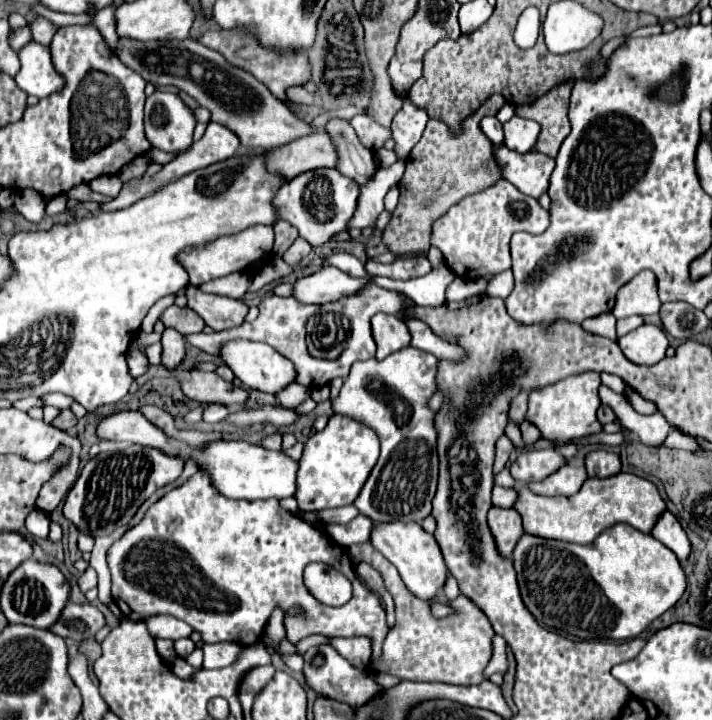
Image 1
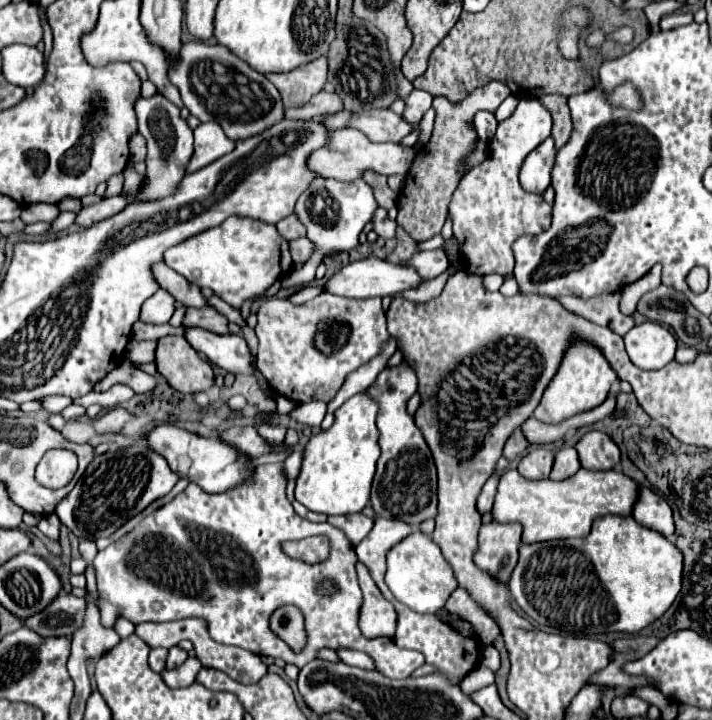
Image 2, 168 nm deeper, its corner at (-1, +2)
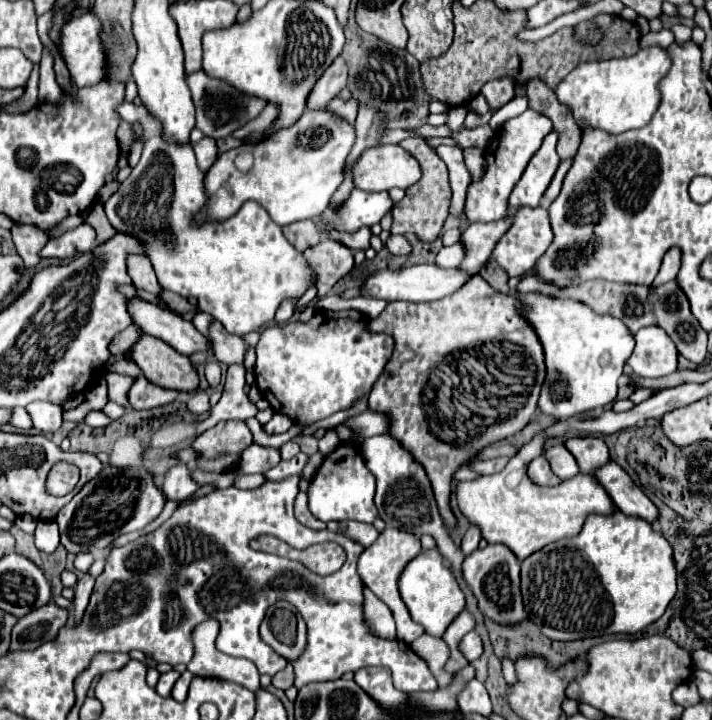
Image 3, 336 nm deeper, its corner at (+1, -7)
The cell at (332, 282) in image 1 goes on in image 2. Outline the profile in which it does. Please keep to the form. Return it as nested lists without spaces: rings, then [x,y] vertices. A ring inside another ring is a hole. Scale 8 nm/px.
[[[367,257],[355,263],[349,263],[347,267],[343,267],[339,273],[335,273],[327,285],[325,291],[329,293],[337,293],[343,297],[385,297],[385,295],[397,295],[403,293],[407,289],[415,289],[423,283],[423,277],[409,265],[397,265],[385,259],[377,259],[377,257]]]

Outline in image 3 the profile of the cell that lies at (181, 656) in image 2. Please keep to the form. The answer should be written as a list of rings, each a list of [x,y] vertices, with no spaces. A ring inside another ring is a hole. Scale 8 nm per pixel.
[[[169,670],[169,672],[161,674],[155,690],[157,690],[161,696],[169,696],[169,694],[171,694],[171,688],[173,688],[173,684],[175,684],[175,680],[177,680],[179,676],[181,676],[181,674],[179,674],[177,670]]]

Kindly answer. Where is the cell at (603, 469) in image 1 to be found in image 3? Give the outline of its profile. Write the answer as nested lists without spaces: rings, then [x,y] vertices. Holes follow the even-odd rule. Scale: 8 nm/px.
[[[569,438],[565,446],[573,452],[583,474],[593,474],[597,468],[605,466],[611,460],[607,444],[601,438]]]

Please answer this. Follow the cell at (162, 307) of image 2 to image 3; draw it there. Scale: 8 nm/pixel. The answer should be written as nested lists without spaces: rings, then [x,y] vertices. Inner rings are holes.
[[[131,324],[127,330],[123,330],[121,334],[117,334],[115,338],[113,338],[113,342],[111,342],[111,352],[113,354],[125,354],[129,348],[131,348],[131,344],[135,344],[135,338],[139,336],[139,334],[143,334],[143,330],[137,326],[137,324]]]

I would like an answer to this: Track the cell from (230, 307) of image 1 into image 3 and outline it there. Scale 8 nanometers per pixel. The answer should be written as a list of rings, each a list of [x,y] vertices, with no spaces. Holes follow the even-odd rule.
[[[129,256],[127,258],[127,272],[129,272],[137,290],[145,290],[145,292],[157,294],[157,296],[163,292],[163,288],[159,286],[159,280],[155,278],[155,272],[153,272],[149,258]]]

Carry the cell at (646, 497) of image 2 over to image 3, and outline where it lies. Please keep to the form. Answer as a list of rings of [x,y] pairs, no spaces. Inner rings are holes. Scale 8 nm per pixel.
[[[613,460],[607,462],[603,468],[595,470],[595,478],[605,486],[607,494],[625,516],[637,516],[641,520],[647,520],[649,524],[655,524],[659,520],[657,506],[643,494],[639,486],[633,484],[629,474]]]

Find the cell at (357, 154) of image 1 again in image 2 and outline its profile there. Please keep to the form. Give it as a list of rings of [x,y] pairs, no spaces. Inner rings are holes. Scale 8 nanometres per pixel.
[[[365,173],[363,181],[369,183],[369,185],[373,185],[373,191],[375,191],[375,197],[377,197],[379,207],[383,207],[383,209],[387,209],[387,211],[395,207],[397,193],[389,189],[387,177],[381,177],[381,175],[377,175],[377,173]]]

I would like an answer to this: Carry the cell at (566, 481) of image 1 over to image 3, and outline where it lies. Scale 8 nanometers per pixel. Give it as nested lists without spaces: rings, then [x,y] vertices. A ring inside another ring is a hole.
[[[555,444],[555,446],[547,448],[545,458],[549,460],[553,472],[561,480],[567,480],[567,478],[573,478],[575,474],[579,474],[579,466],[577,466],[573,454],[565,448],[565,444]]]

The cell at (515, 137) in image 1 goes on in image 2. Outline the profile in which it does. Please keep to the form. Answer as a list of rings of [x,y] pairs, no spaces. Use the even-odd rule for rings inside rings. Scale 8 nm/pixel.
[[[521,99],[515,115],[499,122],[497,133],[489,143],[489,157],[477,165],[473,171],[469,171],[461,181],[459,187],[453,193],[449,213],[453,217],[453,237],[459,243],[461,257],[467,261],[467,271],[477,275],[489,275],[489,273],[501,273],[505,277],[513,275],[515,257],[513,257],[513,243],[521,235],[539,235],[549,229],[551,225],[551,205],[545,203],[543,195],[535,195],[529,191],[523,191],[519,185],[519,169],[523,165],[523,159],[551,135],[551,113],[541,105],[539,99]]]

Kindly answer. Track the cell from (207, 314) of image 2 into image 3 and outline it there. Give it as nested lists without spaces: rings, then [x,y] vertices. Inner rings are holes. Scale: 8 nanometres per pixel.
[[[211,320],[209,338],[211,338],[211,344],[213,344],[213,354],[219,362],[223,362],[227,366],[243,362],[247,344],[243,342],[241,336],[227,334],[227,330],[223,330],[223,326],[219,326],[219,322]]]

